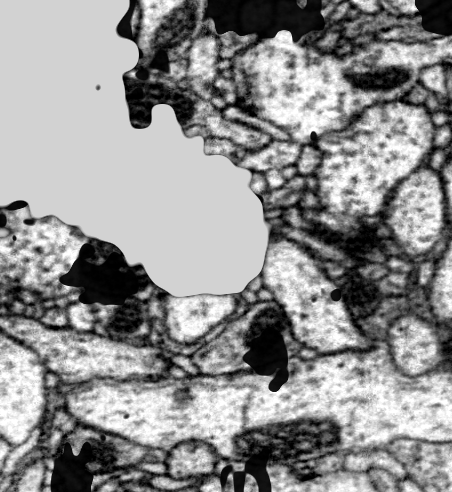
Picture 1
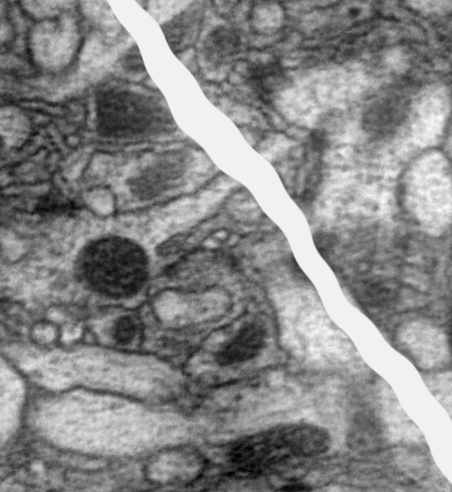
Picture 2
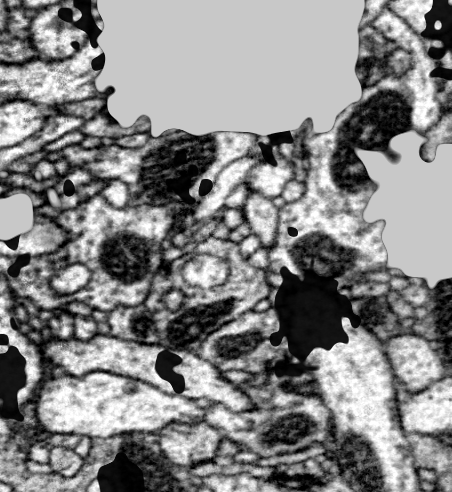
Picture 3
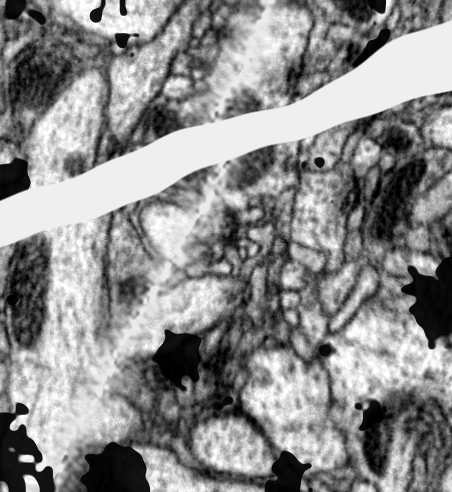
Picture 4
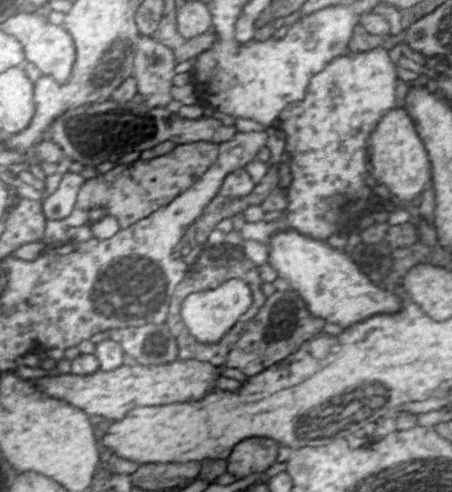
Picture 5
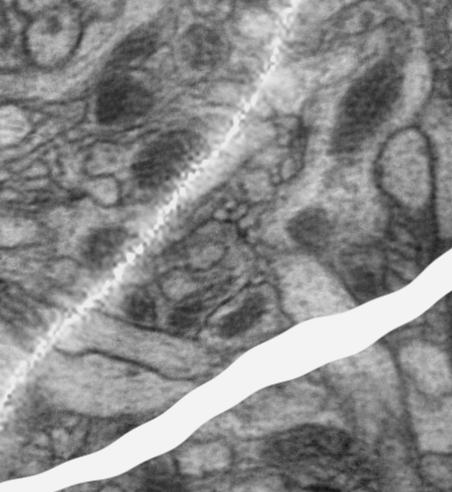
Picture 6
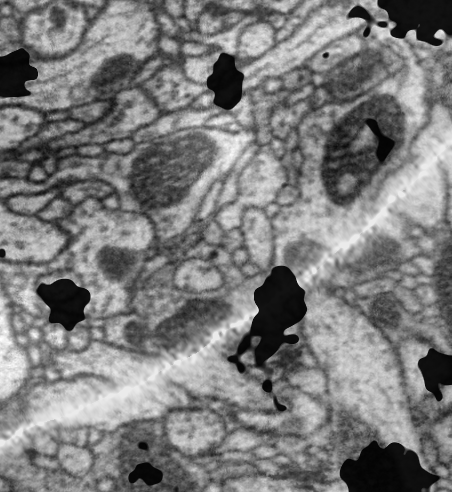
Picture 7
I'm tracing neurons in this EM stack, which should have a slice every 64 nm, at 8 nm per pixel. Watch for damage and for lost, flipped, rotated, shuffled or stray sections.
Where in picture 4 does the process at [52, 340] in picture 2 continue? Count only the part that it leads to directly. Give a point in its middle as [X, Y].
[181, 65]

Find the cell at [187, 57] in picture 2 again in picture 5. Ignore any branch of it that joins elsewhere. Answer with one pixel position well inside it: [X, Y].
[124, 93]

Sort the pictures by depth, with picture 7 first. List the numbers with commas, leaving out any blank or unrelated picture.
7, 3, 6, 2, 5, 1, 4

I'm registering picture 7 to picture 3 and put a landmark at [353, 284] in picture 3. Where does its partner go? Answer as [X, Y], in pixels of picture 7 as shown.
[361, 278]

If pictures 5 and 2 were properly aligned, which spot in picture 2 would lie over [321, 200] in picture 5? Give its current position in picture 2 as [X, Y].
[342, 218]

